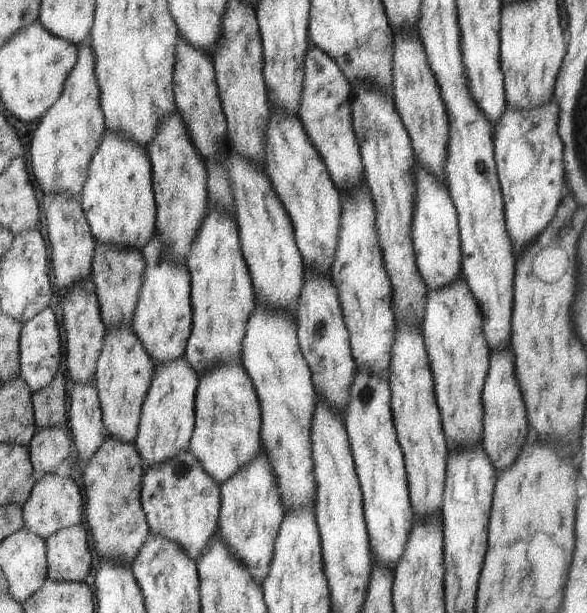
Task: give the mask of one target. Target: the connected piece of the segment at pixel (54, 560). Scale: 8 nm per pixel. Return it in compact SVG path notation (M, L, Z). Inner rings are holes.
M70 526L48 538L47 560L51 580L86 581L95 563L84 526Z

